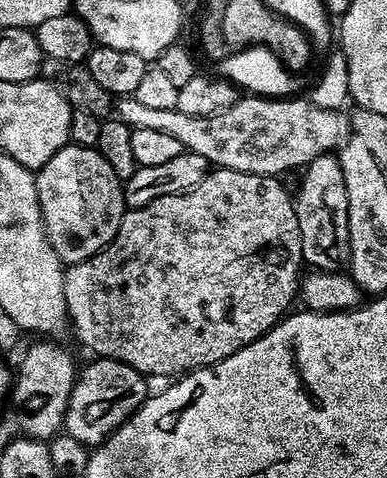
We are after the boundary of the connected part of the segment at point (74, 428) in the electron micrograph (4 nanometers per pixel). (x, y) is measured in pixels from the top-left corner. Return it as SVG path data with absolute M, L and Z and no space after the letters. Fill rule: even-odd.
M110 357L93 359L86 369L82 368L73 385L71 399L67 403L64 432L79 439L86 447L96 447L124 423L147 396L146 378L127 363Z

